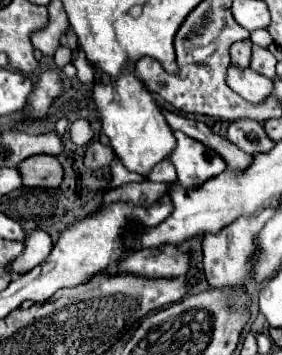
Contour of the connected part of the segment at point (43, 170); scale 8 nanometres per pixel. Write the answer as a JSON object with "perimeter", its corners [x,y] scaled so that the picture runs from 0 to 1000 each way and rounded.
{"perimeter":[[[121,437],[64,465],[85,527],[206,527],[220,465],[191,437]]]}

